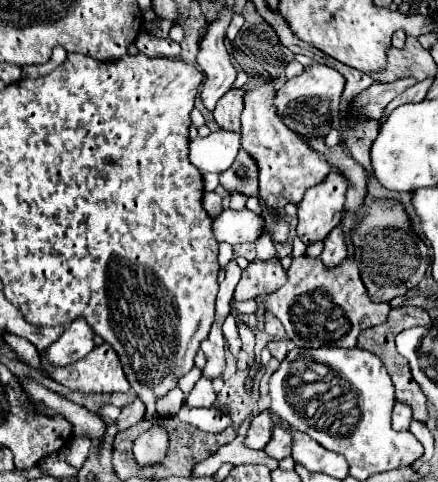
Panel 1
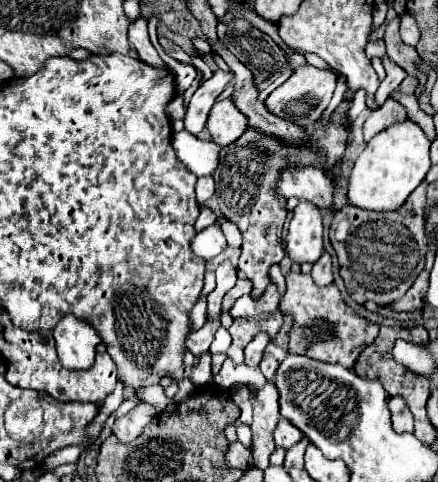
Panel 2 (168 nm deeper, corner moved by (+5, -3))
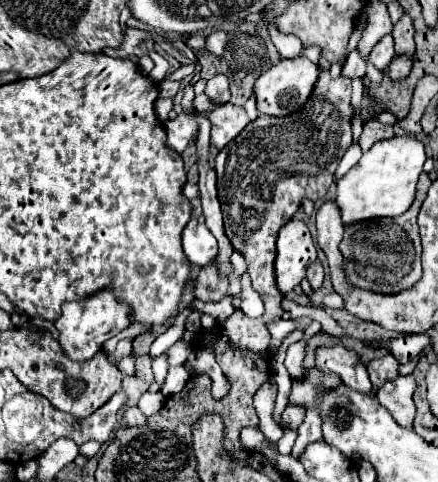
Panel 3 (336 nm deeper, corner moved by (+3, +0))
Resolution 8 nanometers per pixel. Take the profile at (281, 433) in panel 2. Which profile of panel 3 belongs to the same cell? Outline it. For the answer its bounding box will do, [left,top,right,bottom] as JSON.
[283,403,305,429]

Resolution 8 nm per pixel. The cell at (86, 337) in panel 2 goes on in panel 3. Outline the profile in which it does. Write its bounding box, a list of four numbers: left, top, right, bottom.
[55,289,131,361]

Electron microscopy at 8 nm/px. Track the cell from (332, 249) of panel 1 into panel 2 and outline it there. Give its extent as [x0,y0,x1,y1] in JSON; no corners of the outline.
[311,252,333,286]

